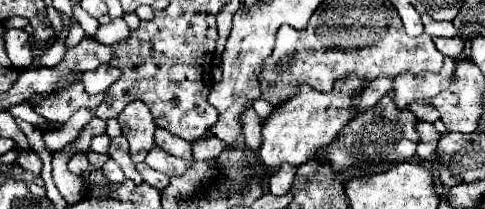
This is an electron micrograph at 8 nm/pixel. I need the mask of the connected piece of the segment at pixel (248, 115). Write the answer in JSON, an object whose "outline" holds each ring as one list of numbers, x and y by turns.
{"outline":[[245,106,239,122,241,122,243,136,245,136,245,144,255,152,261,144,261,118,257,118,257,114,251,106]]}

